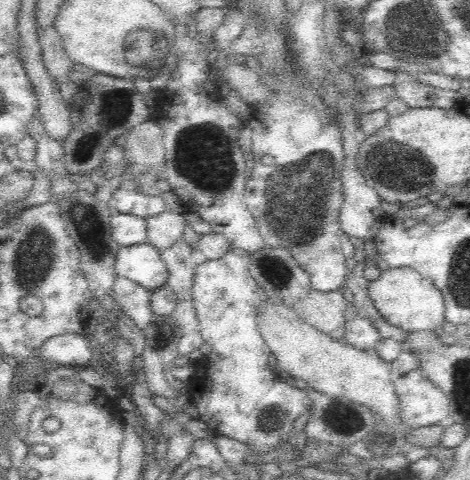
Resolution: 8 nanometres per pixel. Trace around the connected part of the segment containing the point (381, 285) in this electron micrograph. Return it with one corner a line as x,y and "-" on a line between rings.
384,267
379,277
368,283
368,295
377,312
403,331
438,331
444,323
445,304
441,291
410,267

